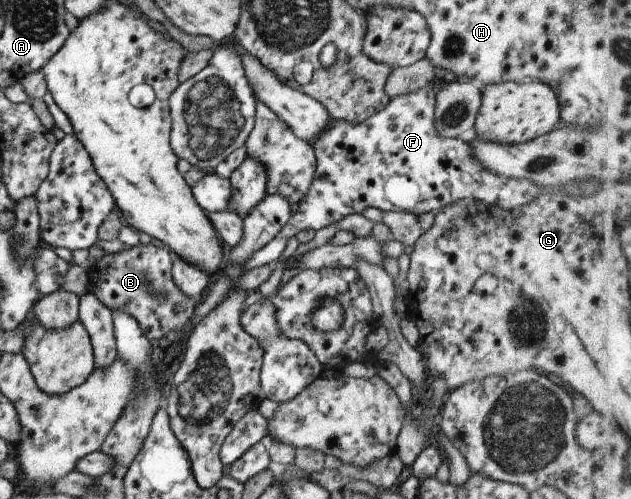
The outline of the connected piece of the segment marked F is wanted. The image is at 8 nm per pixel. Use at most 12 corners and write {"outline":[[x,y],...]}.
{"outline":[[434,86],[360,124],[332,120],[287,225],[301,230],[366,208],[426,214],[470,198],[516,210],[542,188],[500,177],[434,128]]}

